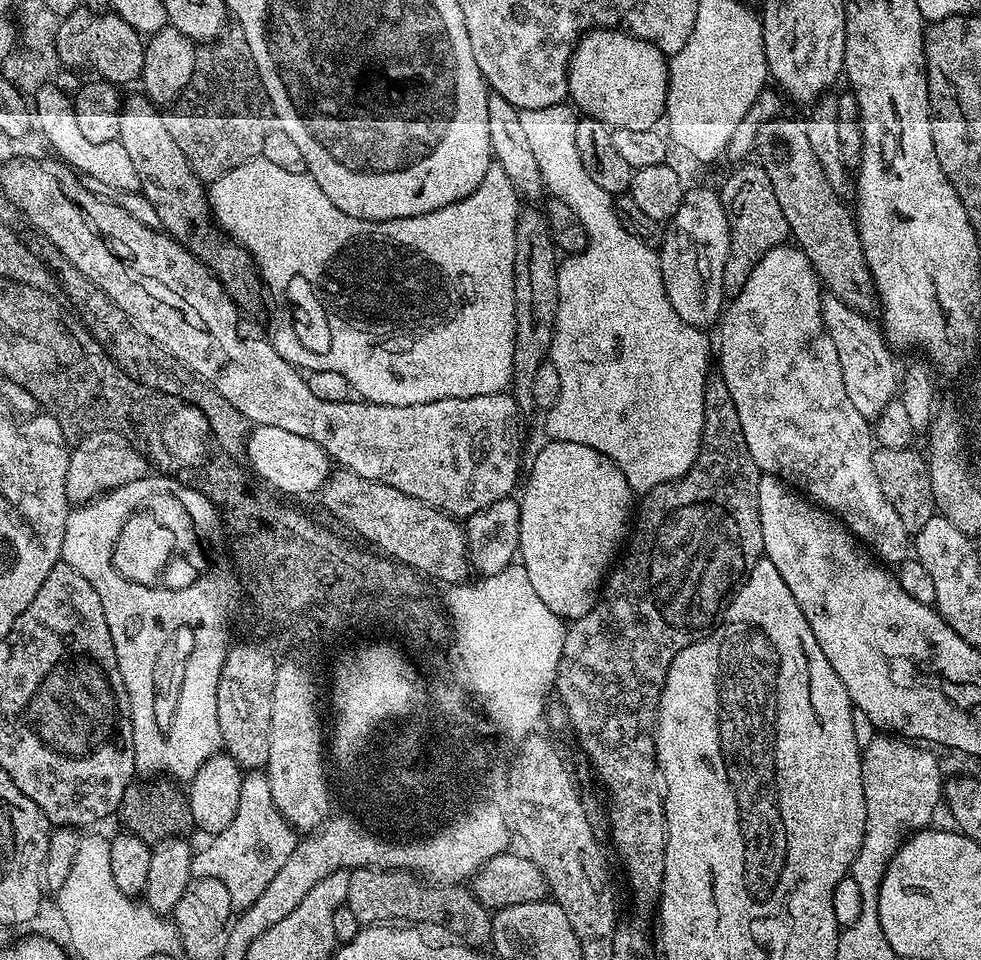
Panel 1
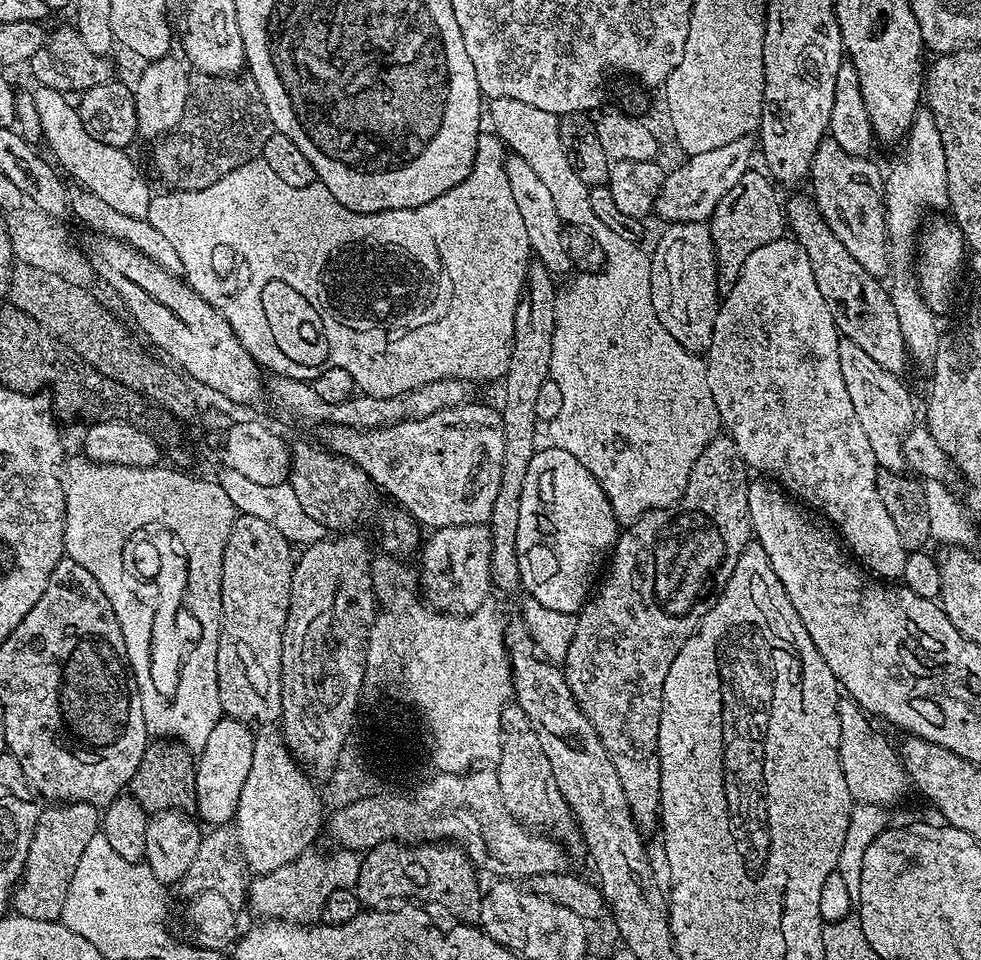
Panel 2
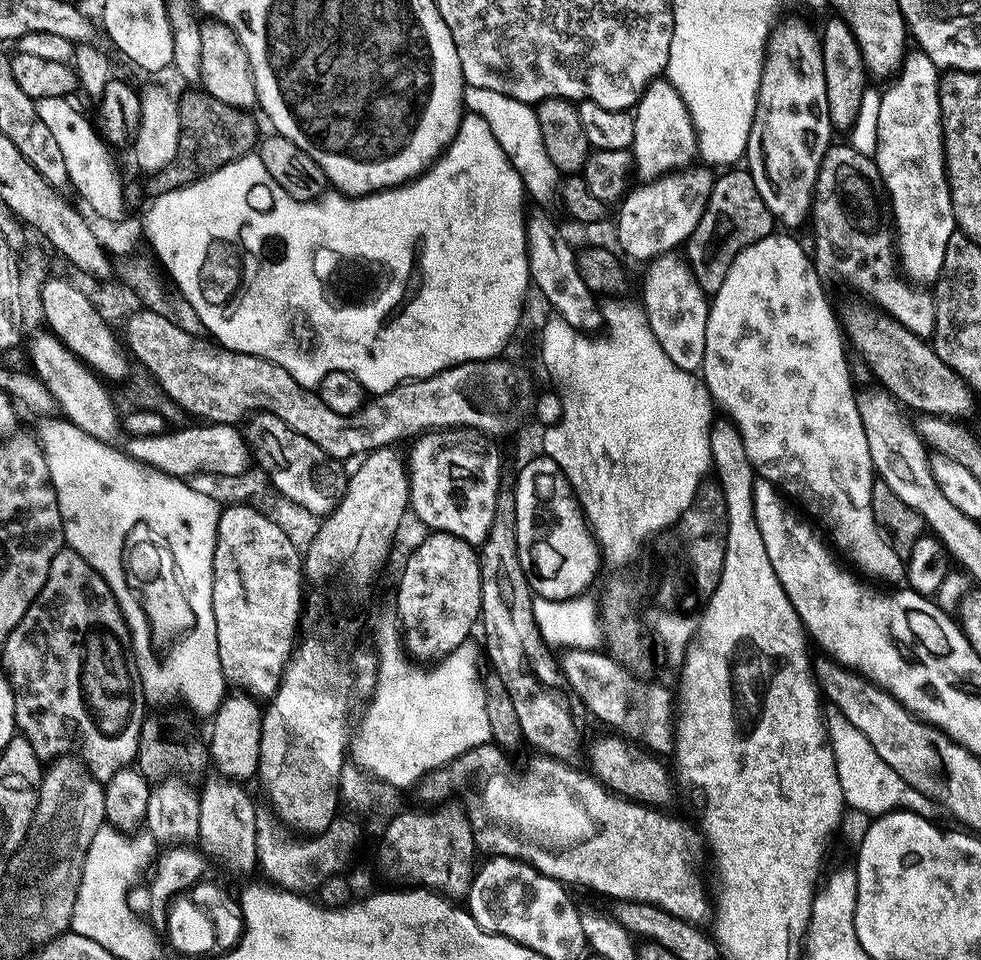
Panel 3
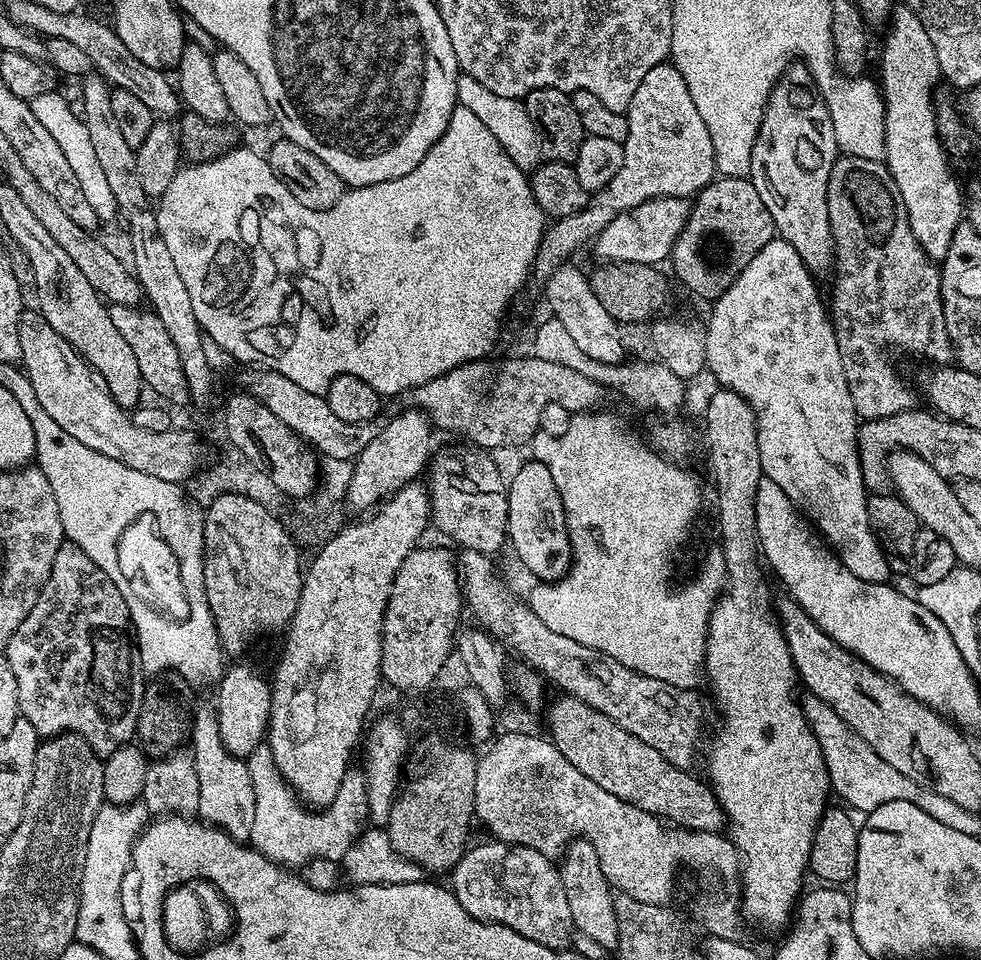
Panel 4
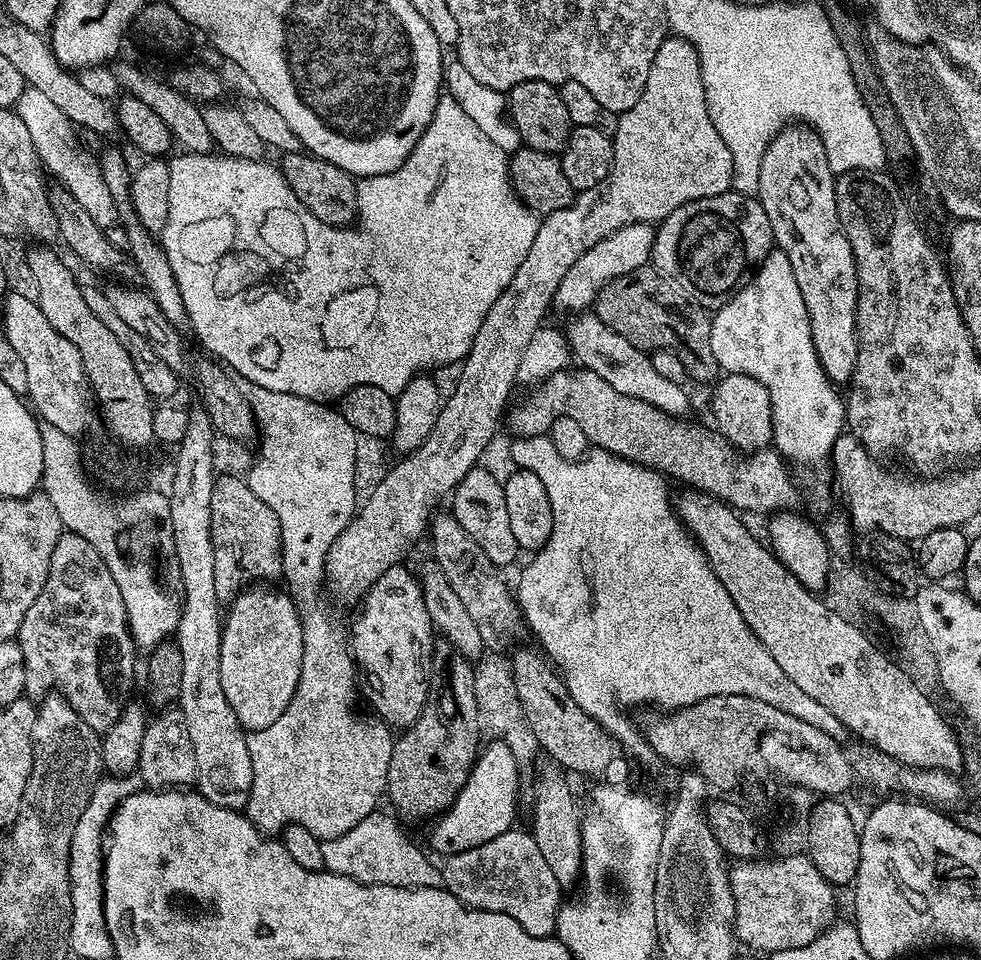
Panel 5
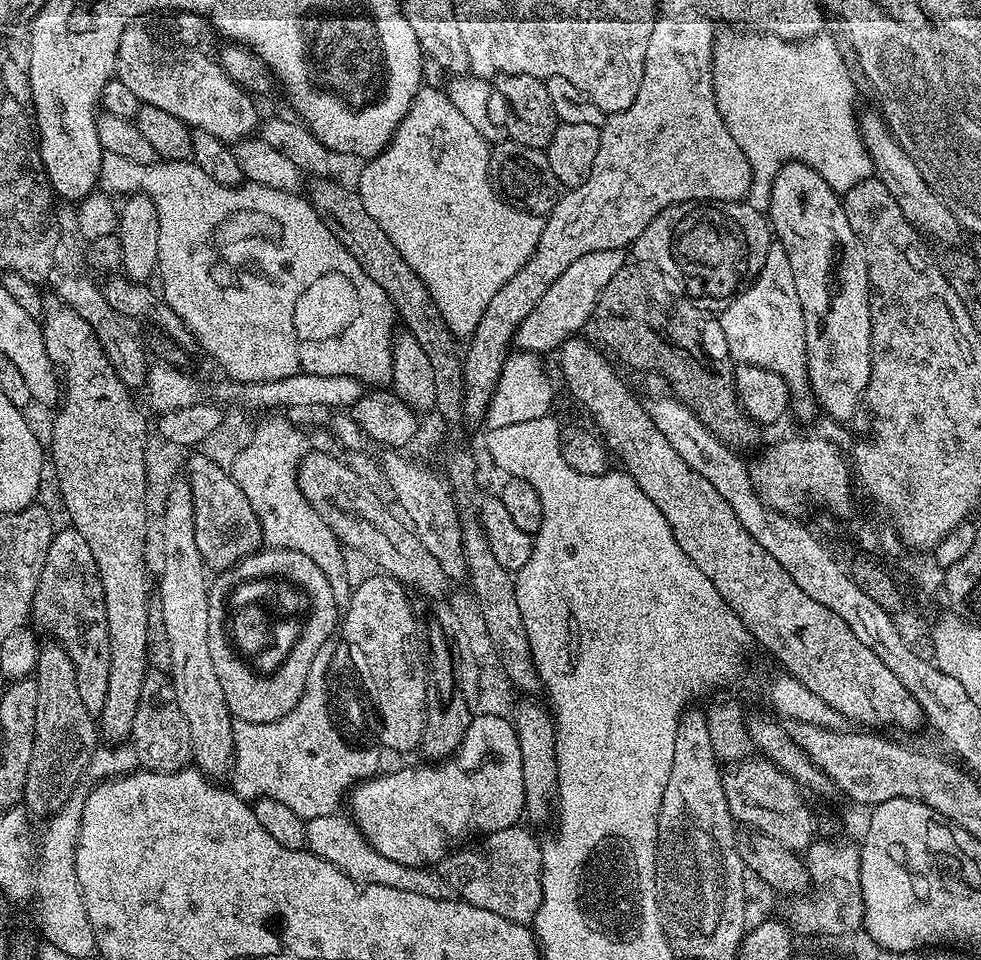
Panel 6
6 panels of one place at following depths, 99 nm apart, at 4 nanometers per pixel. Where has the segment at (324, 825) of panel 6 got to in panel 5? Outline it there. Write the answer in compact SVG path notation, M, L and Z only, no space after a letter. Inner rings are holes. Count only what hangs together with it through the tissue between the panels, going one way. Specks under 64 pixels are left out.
M373 814L362 818L358 826L346 830L346 834L335 838L325 839L322 843L322 858L324 868L332 872L335 876L345 876L351 880L358 881L359 884L389 884L399 888L438 888L444 883L444 874L439 867L436 868L424 857L424 852L420 848L415 848L410 841L404 837L402 829L396 825L397 817L380 816Z

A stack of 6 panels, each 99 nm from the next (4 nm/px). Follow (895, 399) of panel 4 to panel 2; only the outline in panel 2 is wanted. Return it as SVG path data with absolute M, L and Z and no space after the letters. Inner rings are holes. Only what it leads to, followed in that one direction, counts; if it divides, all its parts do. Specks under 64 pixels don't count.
M825 138L814 150L810 173L811 195L824 220L870 274L881 278L890 272L888 262L888 208L884 204L885 173L867 156L846 154L838 142Z

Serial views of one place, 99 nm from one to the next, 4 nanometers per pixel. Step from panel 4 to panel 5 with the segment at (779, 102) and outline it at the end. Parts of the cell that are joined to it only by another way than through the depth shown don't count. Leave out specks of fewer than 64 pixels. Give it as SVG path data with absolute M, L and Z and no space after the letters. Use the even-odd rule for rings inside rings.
M793 122L783 128L770 142L766 154L762 154L762 168L758 170L758 199L770 218L775 247L790 258L794 266L794 279L802 290L802 302L806 302L806 314L810 318L810 334L814 338L814 350L822 370L837 386L844 386L852 379L852 371L858 358L856 345L856 303L858 274L854 262L854 250L842 230L836 205L836 182L830 170L828 155L820 133L804 122Z

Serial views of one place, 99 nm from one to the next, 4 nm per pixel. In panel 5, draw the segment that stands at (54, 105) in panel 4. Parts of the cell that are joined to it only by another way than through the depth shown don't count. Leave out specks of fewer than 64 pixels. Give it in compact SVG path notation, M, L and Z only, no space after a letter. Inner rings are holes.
M25 87L22 98L18 98L14 111L18 118L22 118L26 130L30 133L30 142L34 142L36 152L40 156L41 165L49 173L57 176L59 183L67 188L68 192L74 194L78 206L98 222L98 226L106 229L111 224L117 223L116 203L110 198L110 189L102 178L100 161L95 155L88 152L79 152L76 149L76 140L72 137L73 125L69 123L53 102L49 101L41 91L31 87Z

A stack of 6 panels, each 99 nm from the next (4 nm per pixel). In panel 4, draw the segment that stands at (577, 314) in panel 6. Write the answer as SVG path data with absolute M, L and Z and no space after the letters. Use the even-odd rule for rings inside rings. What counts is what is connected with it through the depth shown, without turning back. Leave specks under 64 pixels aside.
M663 196L626 210L606 226L594 241L594 249L604 262L660 266L671 257L672 243L682 234L688 221L689 201L683 196Z

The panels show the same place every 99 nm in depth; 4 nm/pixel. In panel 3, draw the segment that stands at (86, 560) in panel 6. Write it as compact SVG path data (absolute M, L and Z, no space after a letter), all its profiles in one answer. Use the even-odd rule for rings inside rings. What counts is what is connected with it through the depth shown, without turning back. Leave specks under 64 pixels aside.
M67 546L54 554L42 590L26 614L22 614L22 622L18 622L10 638L6 638L2 652L2 672L8 677L14 694L16 727L19 735L34 746L39 760L51 762L59 756L73 755L101 782L114 778L118 770L135 761L146 701L136 662L132 659L132 639L110 586L106 586L98 570L94 570L82 554Z

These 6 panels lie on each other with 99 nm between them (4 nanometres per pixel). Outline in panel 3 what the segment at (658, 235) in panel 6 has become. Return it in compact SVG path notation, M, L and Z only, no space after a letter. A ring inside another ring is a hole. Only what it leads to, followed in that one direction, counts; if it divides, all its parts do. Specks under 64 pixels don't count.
M740 166L725 172L728 173L721 180L719 177L713 183L712 198L708 201L706 220L712 231L712 244L705 246L704 257L694 264L696 278L708 294L715 294L722 282L726 282L726 274L743 248L773 235L774 232L774 217L766 202L762 202L758 186L754 186L752 173Z

